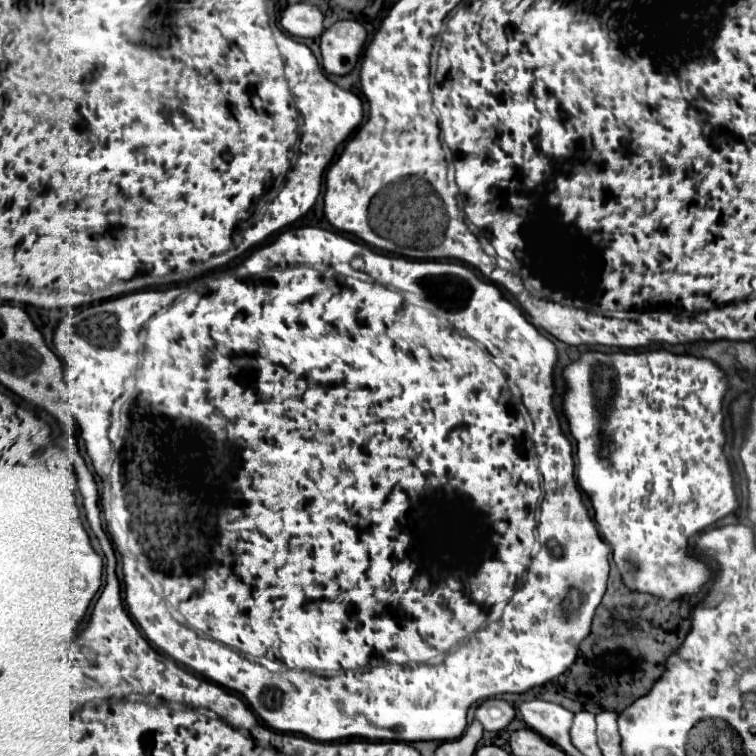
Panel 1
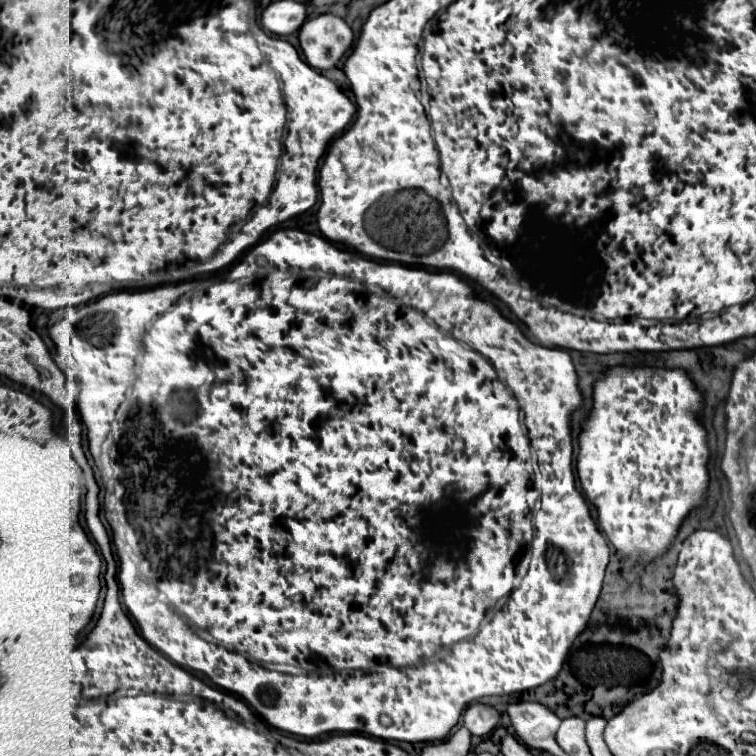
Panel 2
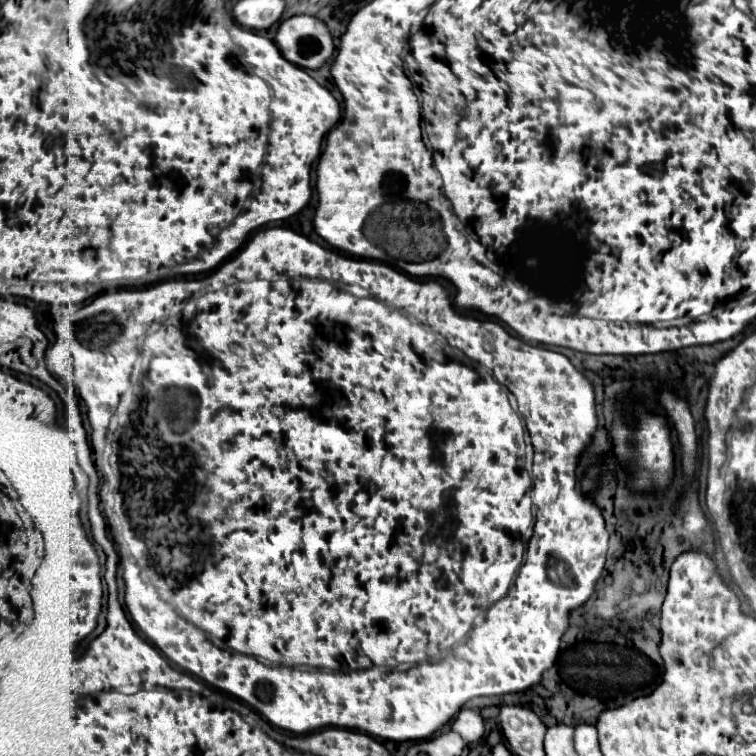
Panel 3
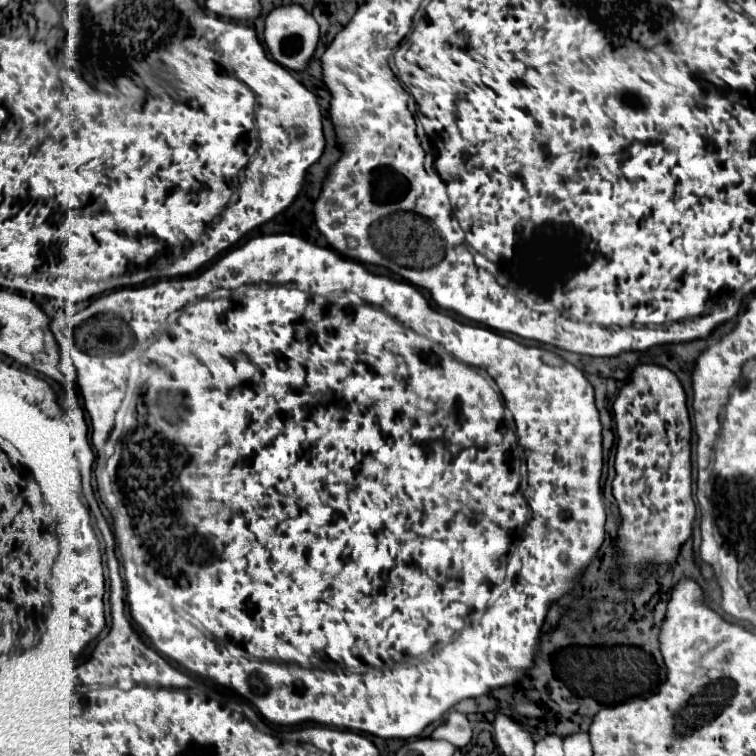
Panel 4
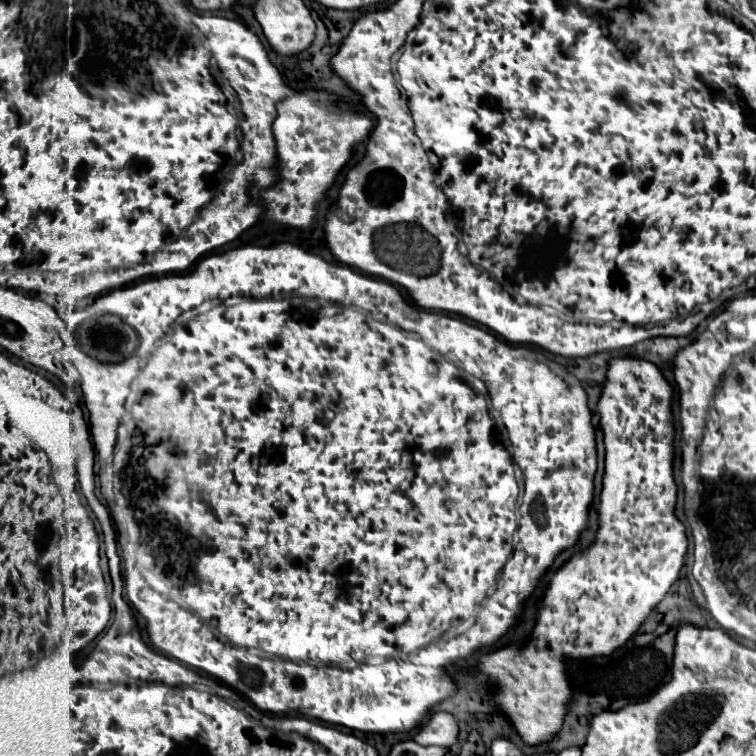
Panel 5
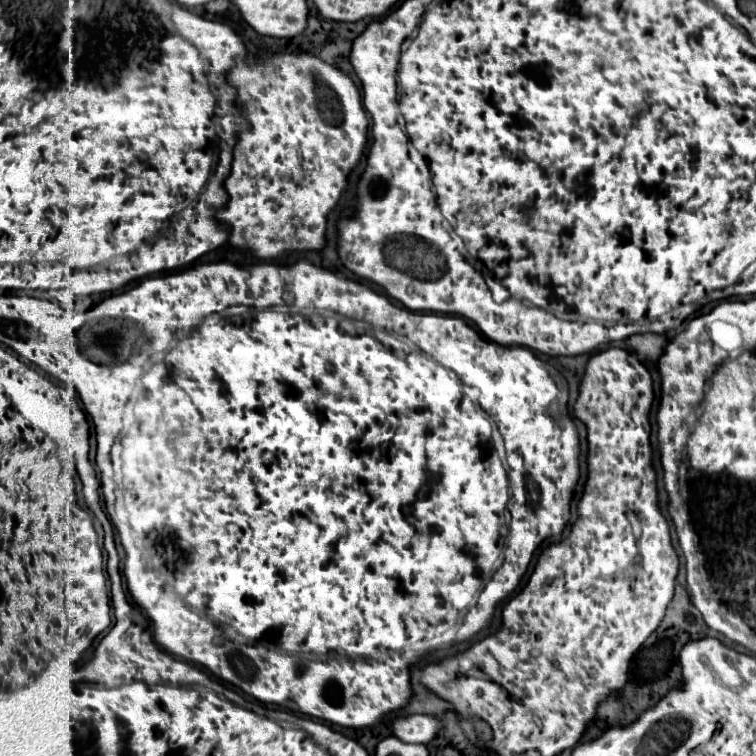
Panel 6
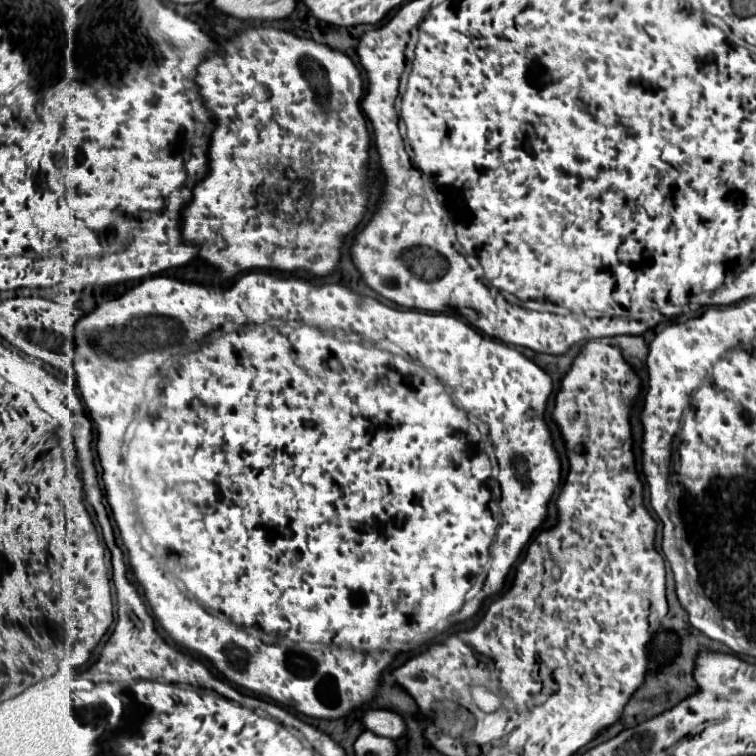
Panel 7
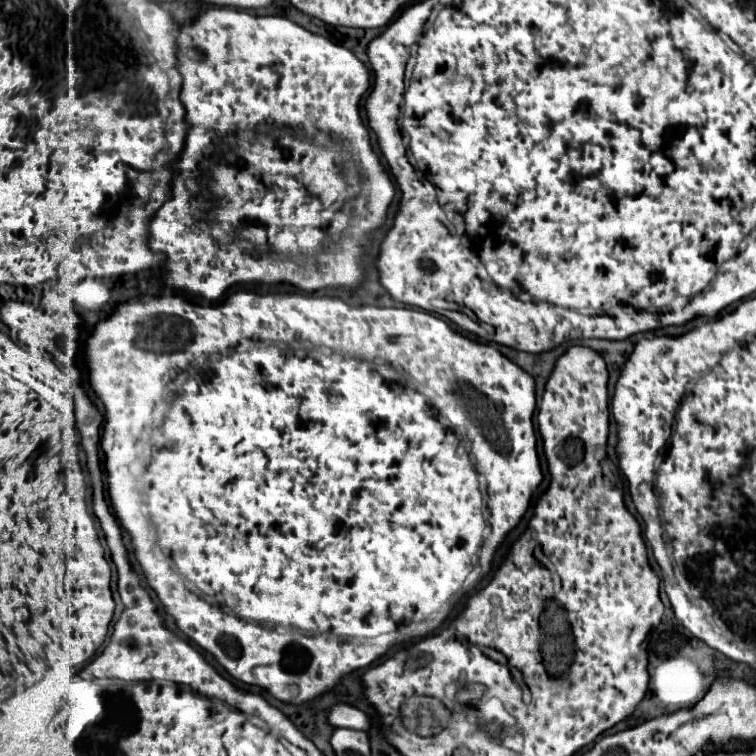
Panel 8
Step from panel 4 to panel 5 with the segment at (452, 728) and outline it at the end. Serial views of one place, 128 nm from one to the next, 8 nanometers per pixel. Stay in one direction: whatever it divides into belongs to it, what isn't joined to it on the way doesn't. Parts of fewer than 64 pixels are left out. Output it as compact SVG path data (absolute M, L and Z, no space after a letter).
M436 712L428 718L426 724L420 726L414 740L422 746L450 746L458 738L458 724L452 714Z

